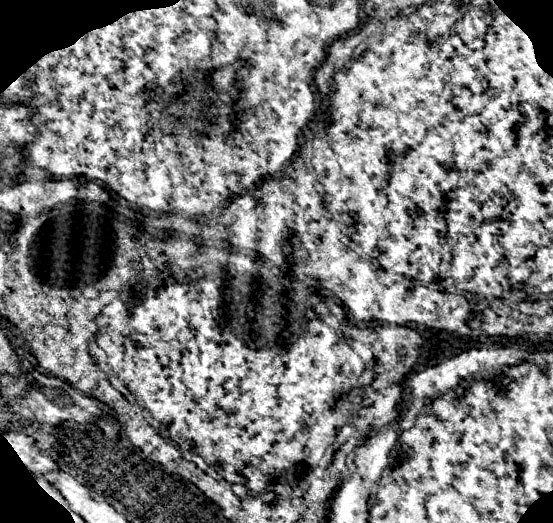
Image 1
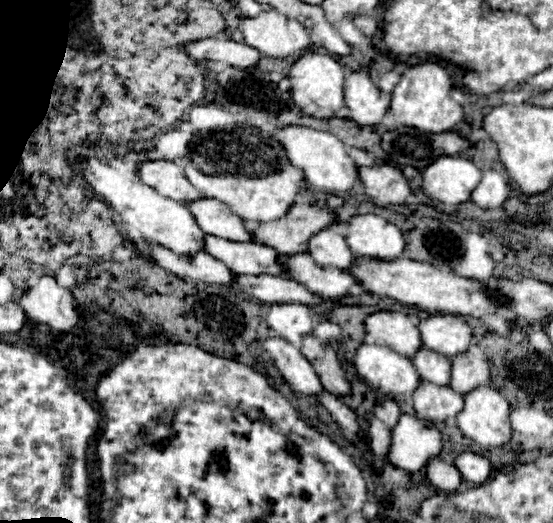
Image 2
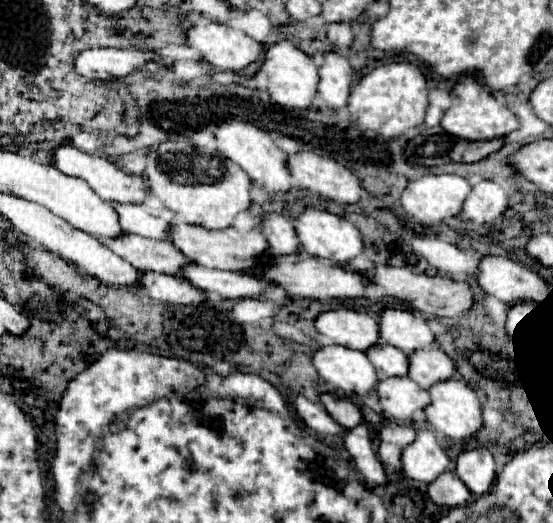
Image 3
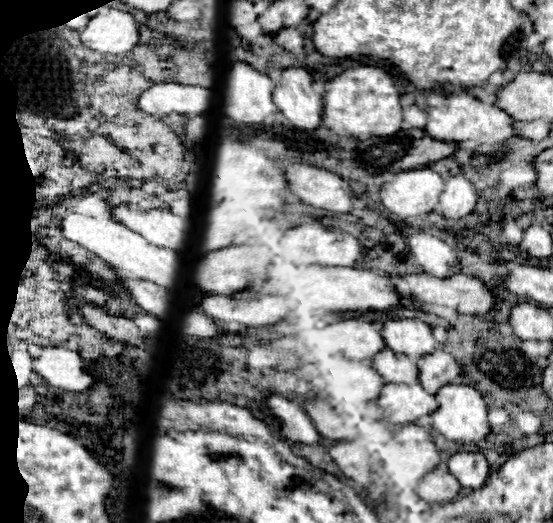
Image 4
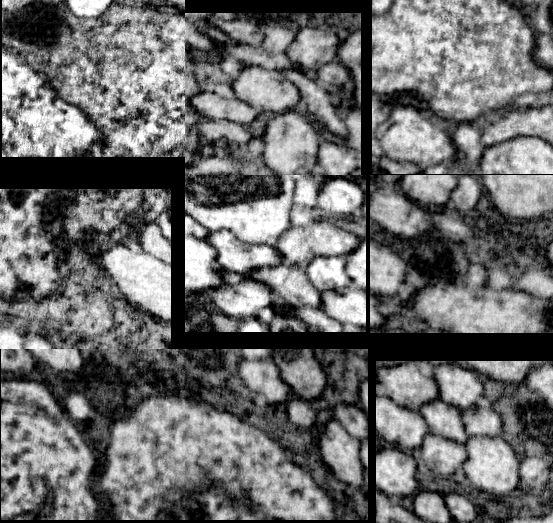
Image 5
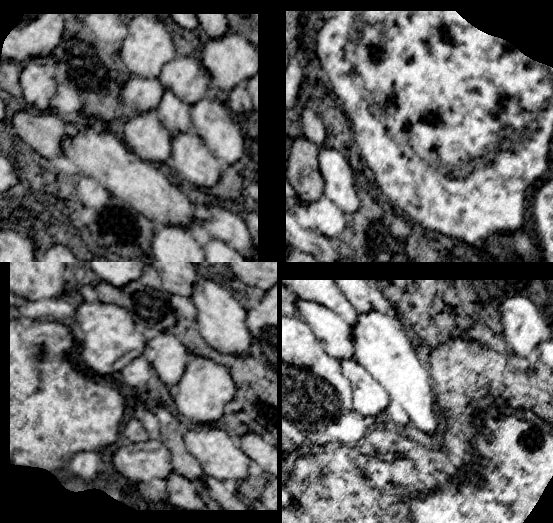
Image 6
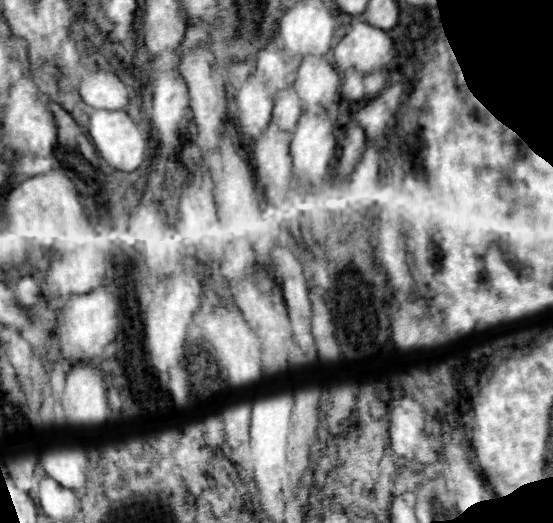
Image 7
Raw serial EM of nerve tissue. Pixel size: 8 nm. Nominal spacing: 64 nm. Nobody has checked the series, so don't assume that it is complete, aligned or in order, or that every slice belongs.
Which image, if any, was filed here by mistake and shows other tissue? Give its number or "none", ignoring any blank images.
1

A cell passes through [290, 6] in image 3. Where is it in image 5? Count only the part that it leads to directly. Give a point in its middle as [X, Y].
[250, 34]

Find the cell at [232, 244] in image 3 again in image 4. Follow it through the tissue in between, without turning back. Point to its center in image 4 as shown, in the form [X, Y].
[231, 271]

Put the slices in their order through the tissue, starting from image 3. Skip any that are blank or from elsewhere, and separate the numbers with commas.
3, 7, 4, 2, 6, 5

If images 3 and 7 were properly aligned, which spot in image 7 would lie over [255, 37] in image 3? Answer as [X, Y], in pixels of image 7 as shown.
[63, 387]

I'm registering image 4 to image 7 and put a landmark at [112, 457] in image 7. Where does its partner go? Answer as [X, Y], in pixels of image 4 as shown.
[107, 75]

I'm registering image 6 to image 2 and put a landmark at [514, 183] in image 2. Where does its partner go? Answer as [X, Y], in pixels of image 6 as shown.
[30, 257]

